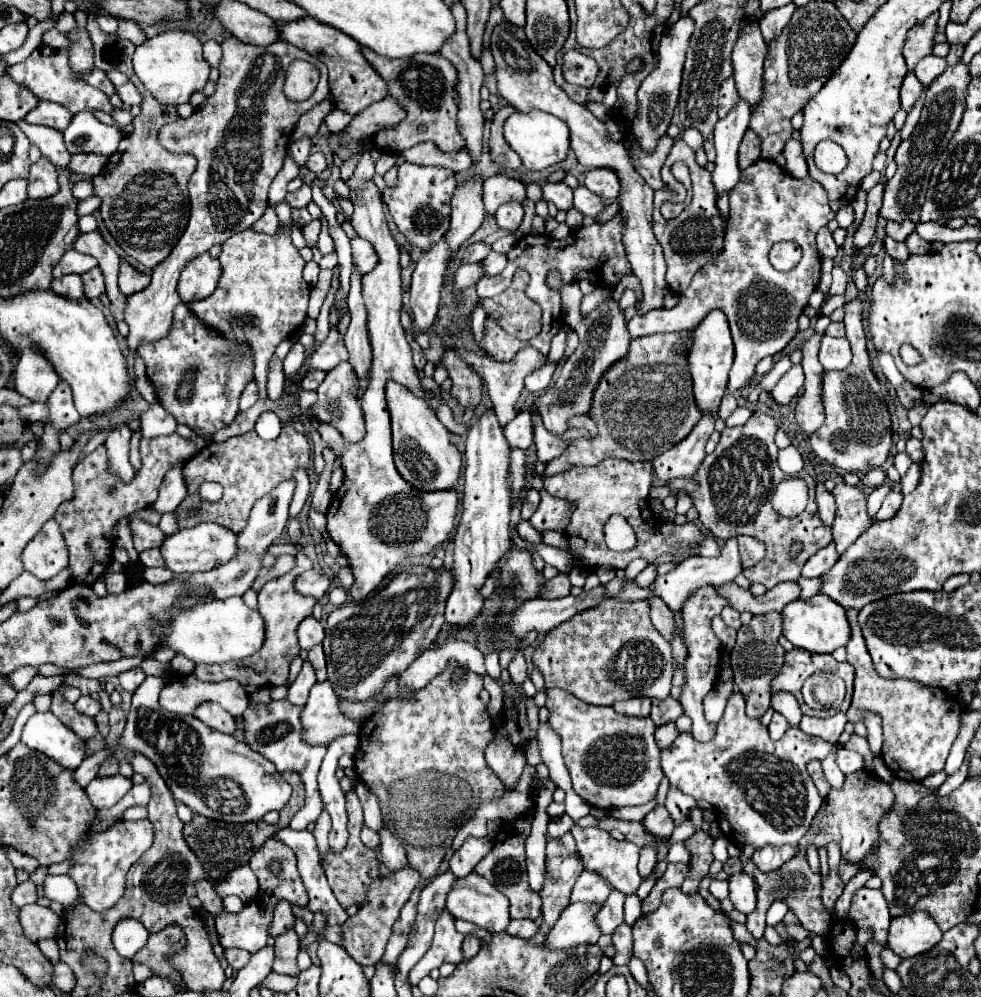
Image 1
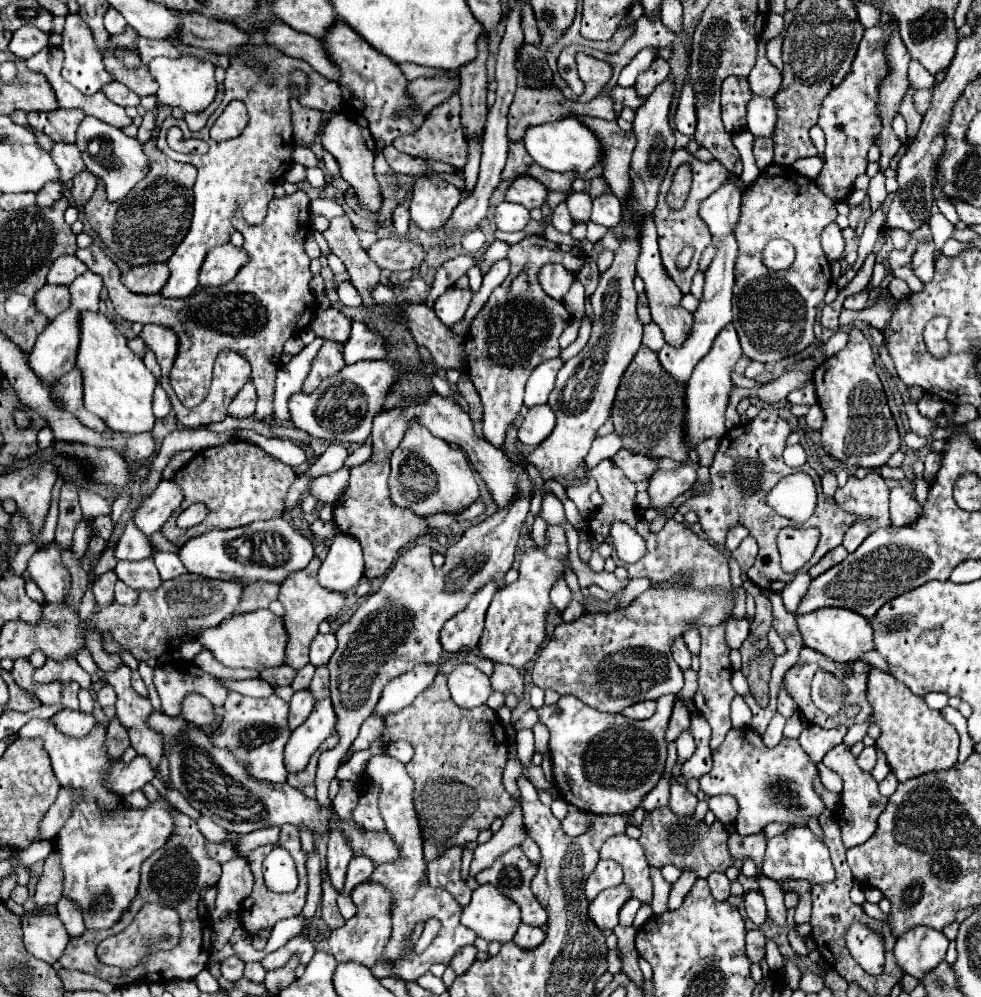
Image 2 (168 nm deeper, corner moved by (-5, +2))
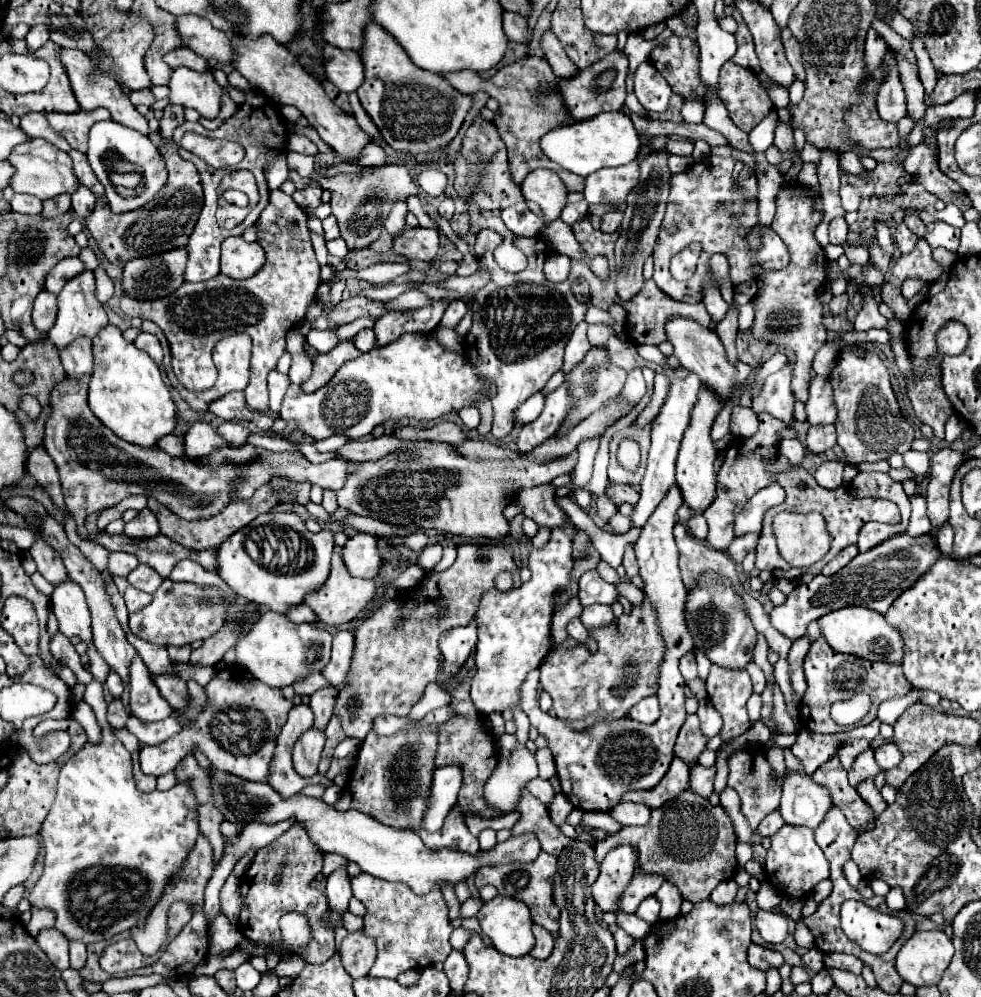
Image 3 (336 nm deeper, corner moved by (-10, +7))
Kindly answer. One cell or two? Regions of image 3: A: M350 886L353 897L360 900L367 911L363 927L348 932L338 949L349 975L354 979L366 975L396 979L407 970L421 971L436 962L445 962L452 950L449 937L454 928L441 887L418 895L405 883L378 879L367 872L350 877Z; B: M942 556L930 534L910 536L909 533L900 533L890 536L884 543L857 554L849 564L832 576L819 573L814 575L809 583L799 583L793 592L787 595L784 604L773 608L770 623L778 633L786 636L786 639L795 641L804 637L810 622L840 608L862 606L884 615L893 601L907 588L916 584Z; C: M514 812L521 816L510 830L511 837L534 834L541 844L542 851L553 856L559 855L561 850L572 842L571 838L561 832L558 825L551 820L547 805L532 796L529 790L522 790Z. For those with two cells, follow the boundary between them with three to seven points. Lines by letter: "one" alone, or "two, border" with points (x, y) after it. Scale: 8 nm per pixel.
A: two, border (363, 927), (362, 929), (373, 939), (376, 945), (375, 958), (368, 974)
B: one
C: one

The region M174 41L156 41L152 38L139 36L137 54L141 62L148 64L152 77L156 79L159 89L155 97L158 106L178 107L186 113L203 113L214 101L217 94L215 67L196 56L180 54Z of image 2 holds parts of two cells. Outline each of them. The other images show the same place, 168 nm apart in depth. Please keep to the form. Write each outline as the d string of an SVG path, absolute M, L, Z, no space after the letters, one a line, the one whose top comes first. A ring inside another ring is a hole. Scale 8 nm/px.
M139 36L137 40L137 54L141 62L149 64L155 57L181 57L180 51L174 46L174 41L156 41L152 38Z
M181 54L181 57L176 59L155 57L148 64L148 68L159 86L155 95L158 106L178 107L186 113L203 113L215 99L217 94L215 67L210 62L205 62L196 56Z

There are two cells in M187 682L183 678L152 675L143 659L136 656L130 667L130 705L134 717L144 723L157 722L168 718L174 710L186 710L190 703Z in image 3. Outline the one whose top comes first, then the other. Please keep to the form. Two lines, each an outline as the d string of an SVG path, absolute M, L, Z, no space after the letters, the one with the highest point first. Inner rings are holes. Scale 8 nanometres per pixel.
M139 655L130 667L130 705L134 717L144 723L157 722L172 714L172 708L159 693L153 675Z
M158 674L153 675L153 681L172 711L187 709L190 703L190 694L186 687L187 682L183 678Z

